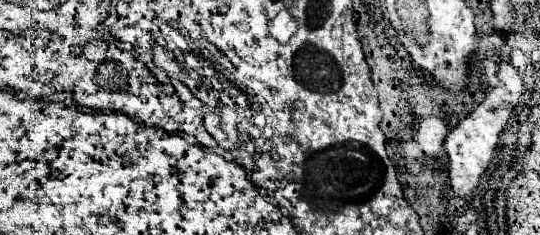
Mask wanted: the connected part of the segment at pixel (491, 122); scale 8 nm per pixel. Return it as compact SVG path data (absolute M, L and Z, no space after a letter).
M509 63L497 67L495 77L499 77L499 83L489 87L487 97L483 103L479 103L465 119L461 119L443 141L443 147L449 157L449 187L461 197L473 197L473 191L479 183L479 177L485 173L491 157L495 155L495 145L499 139L499 131L505 129L507 119L511 117L513 109L517 107L519 97L523 95L523 79L519 77L517 69Z

